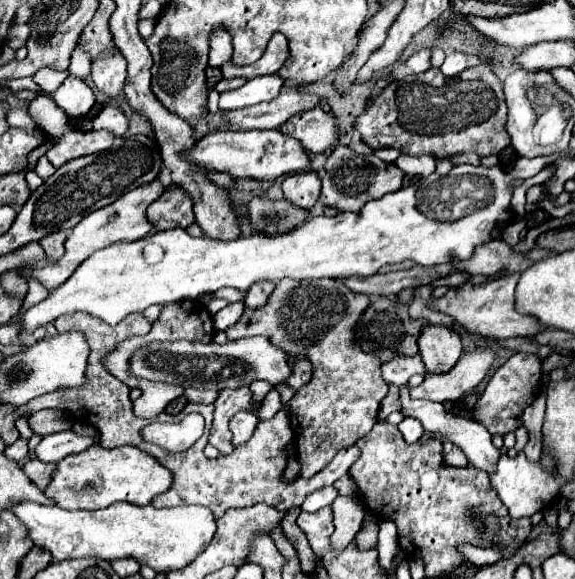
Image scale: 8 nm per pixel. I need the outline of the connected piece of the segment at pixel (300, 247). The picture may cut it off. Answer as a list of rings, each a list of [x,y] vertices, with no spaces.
[[[542,156],[542,158],[518,158],[512,170],[504,170],[502,166],[472,166],[460,164],[452,166],[446,176],[426,176],[418,178],[406,188],[400,188],[394,194],[386,194],[374,202],[368,202],[360,212],[338,212],[334,218],[328,216],[308,216],[304,224],[292,228],[292,232],[284,234],[250,234],[240,236],[236,240],[214,240],[208,236],[192,238],[186,230],[174,228],[164,232],[148,234],[136,242],[118,242],[110,248],[98,250],[94,256],[84,260],[78,270],[56,290],[48,294],[46,300],[32,306],[20,320],[22,336],[26,332],[34,332],[34,328],[54,322],[58,316],[66,312],[88,312],[92,316],[102,318],[110,326],[116,326],[122,316],[132,312],[144,312],[152,304],[162,302],[182,302],[194,300],[202,294],[214,294],[220,288],[238,288],[246,292],[258,280],[280,282],[282,278],[304,280],[304,278],[346,278],[358,276],[360,280],[374,276],[384,264],[398,264],[404,260],[412,260],[414,264],[432,266],[432,264],[448,264],[452,258],[468,260],[474,254],[474,248],[492,240],[494,230],[502,230],[512,220],[510,198],[512,198],[512,182],[522,178],[532,178],[538,174],[548,162],[558,156]]]

